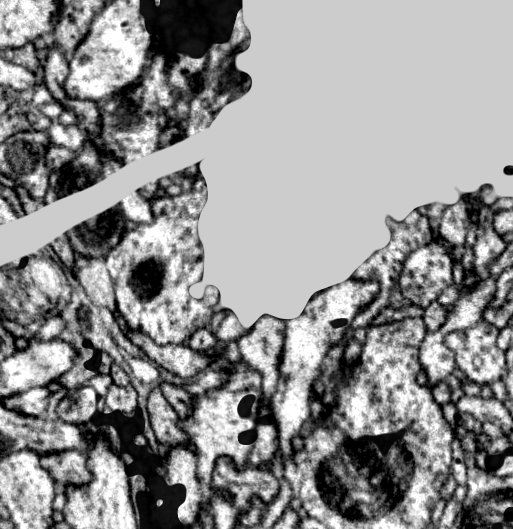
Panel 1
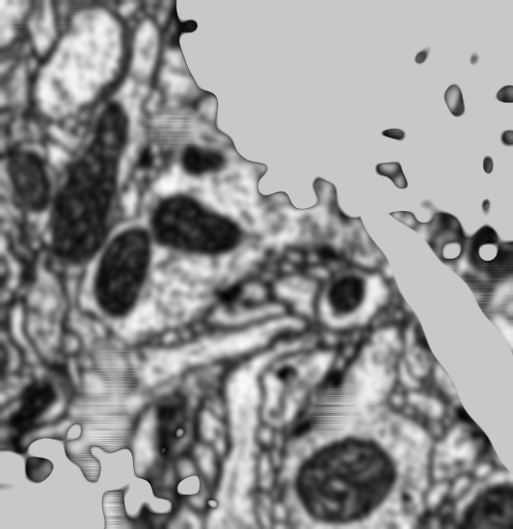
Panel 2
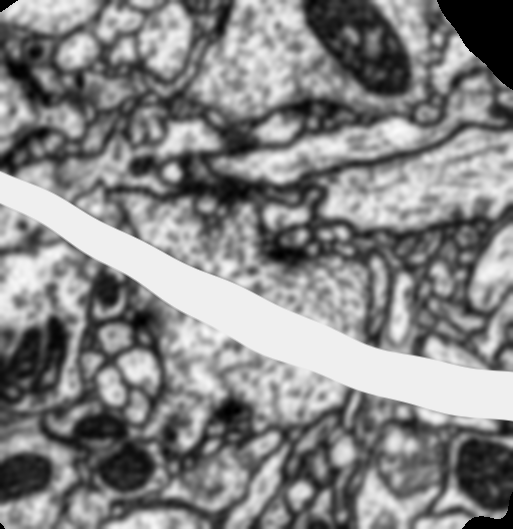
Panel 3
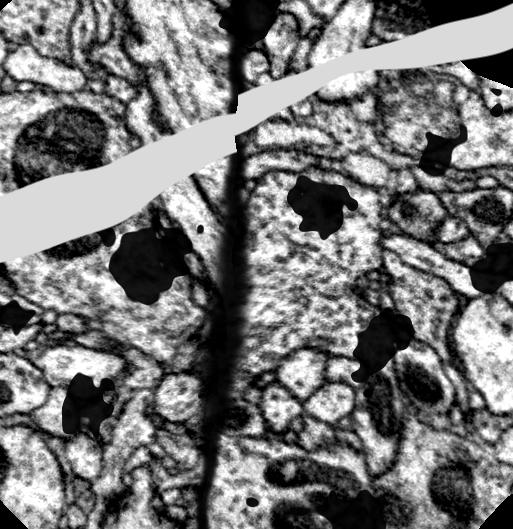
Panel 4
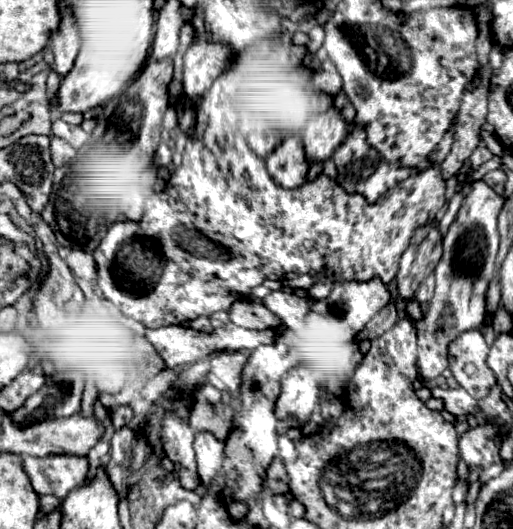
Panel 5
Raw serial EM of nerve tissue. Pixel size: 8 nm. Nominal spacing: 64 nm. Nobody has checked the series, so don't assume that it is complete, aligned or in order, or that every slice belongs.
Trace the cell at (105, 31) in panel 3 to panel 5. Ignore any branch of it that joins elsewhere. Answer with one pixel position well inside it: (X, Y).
(509, 350)

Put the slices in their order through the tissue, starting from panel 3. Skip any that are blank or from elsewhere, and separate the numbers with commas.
3, 4, 1, 5, 2

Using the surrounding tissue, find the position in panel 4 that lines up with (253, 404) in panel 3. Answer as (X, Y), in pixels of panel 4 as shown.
(353, 268)

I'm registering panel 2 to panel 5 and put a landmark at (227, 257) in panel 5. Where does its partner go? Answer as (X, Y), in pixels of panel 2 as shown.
(216, 236)

